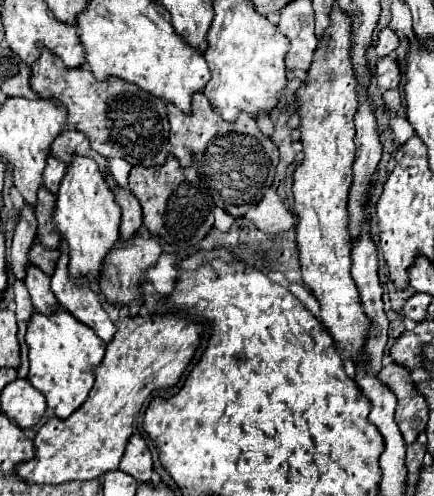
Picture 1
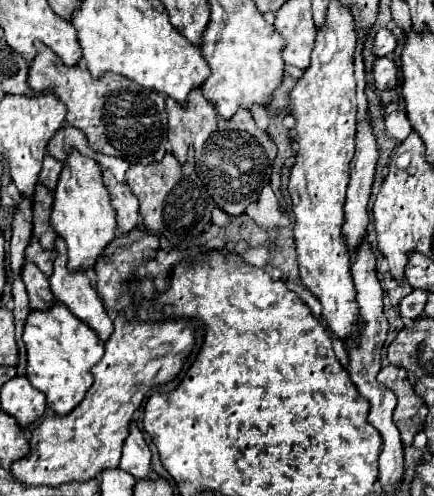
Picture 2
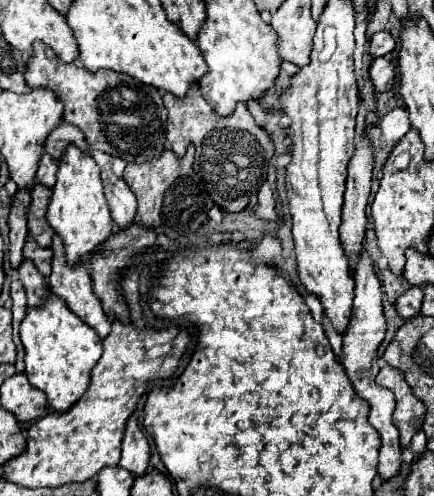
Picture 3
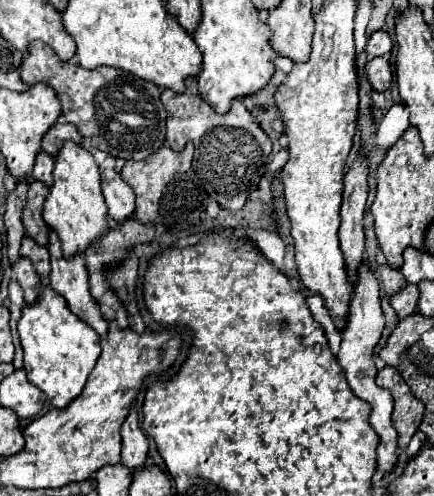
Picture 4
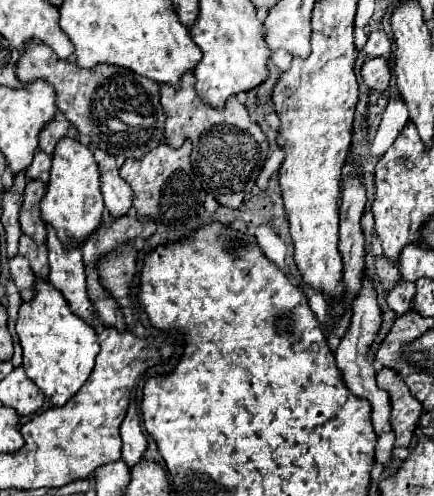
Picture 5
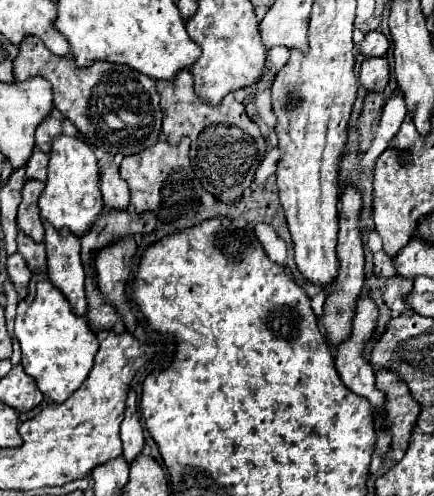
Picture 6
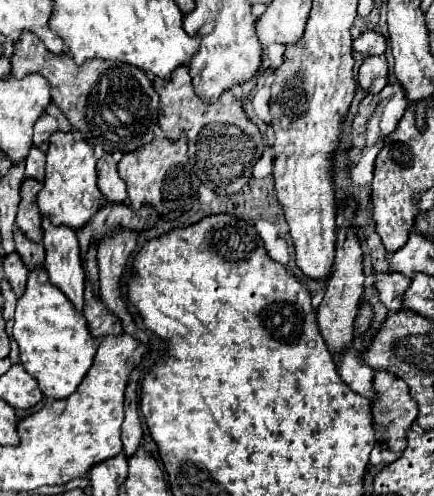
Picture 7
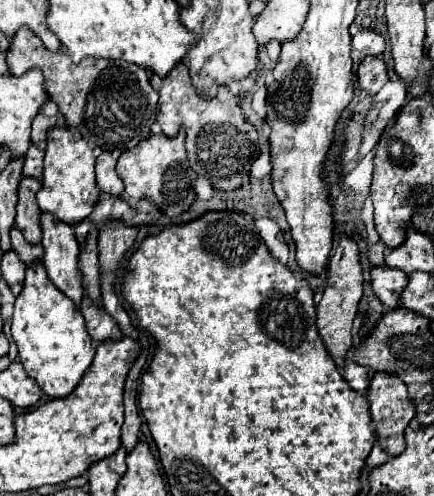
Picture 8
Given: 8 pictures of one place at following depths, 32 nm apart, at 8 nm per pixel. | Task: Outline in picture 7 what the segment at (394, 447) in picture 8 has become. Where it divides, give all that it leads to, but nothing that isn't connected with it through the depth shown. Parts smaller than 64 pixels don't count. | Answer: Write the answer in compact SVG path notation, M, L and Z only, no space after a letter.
M376 372L372 386L376 388L376 400L372 400L376 432L384 448L404 452L406 430L416 420L418 406L410 398L406 382L392 372Z

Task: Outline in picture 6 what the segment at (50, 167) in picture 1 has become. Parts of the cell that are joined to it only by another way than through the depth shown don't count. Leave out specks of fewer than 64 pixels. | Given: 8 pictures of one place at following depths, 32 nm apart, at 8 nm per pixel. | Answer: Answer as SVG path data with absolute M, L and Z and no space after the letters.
M34 148L32 156L30 156L28 164L26 164L26 176L44 182L46 180L46 166L48 166L48 154Z

